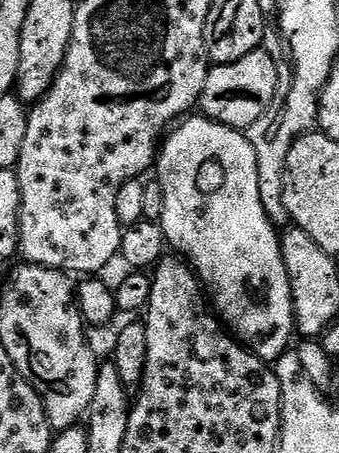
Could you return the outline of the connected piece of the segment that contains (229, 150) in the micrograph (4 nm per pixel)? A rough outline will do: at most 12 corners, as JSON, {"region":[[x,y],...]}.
{"region":[[201,114],[156,161],[167,245],[277,362],[294,303],[256,154]]}

